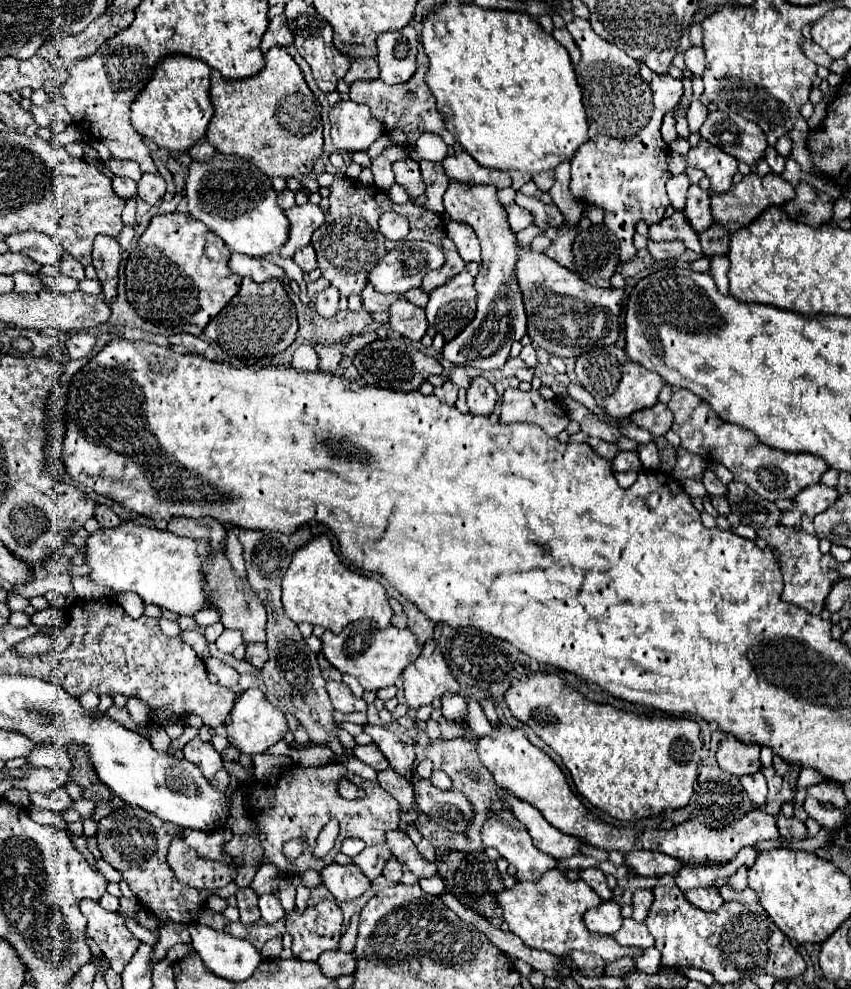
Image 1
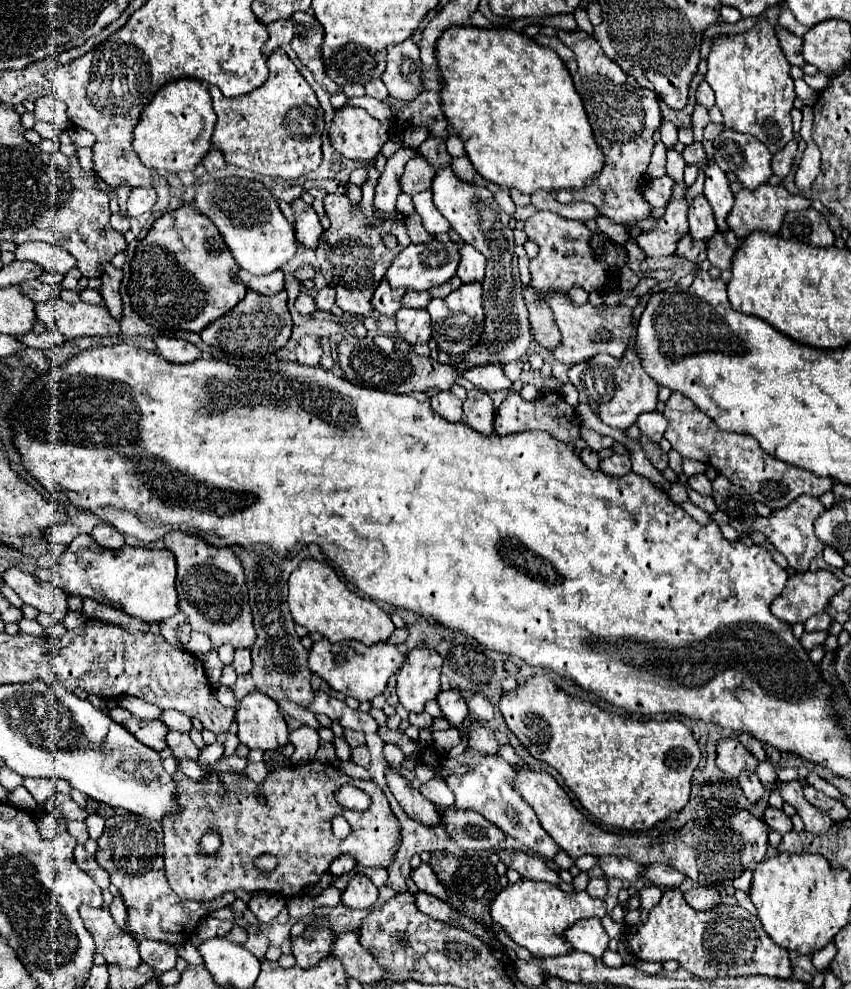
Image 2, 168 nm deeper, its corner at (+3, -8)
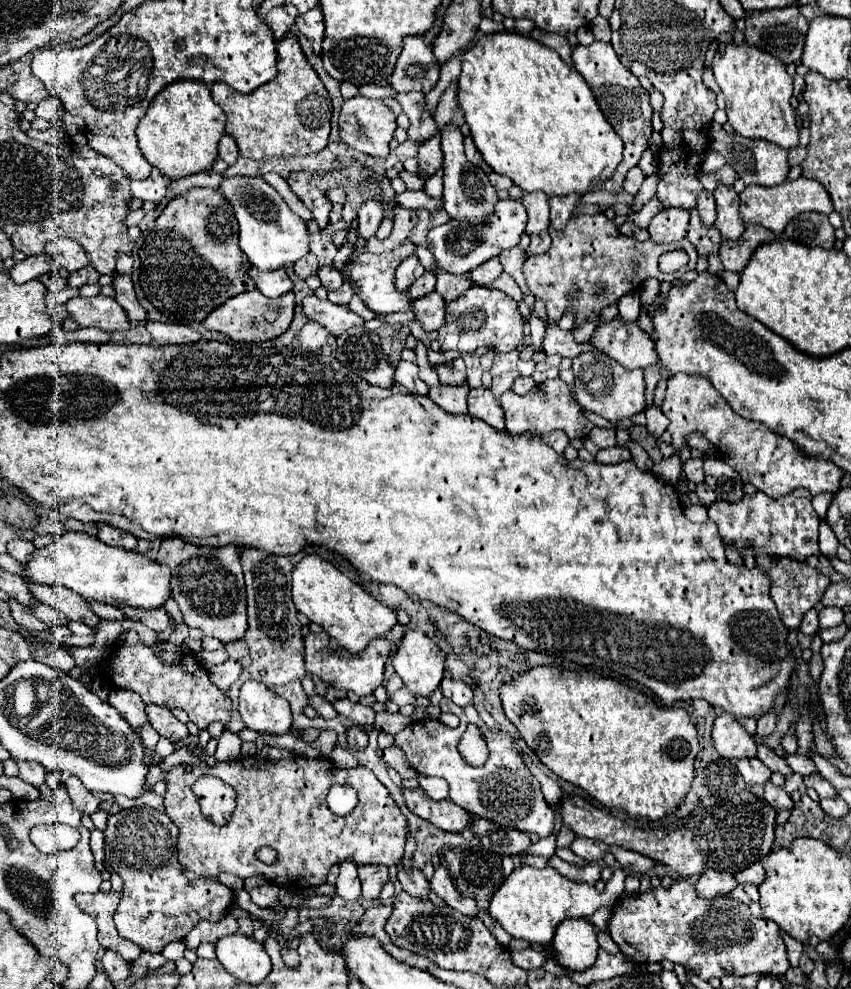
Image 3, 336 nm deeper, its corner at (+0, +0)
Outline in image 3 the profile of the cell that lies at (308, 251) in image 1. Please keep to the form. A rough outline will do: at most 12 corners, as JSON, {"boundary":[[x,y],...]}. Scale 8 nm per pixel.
{"boundary":[[312,252],[294,264],[300,278],[318,272],[316,256]]}

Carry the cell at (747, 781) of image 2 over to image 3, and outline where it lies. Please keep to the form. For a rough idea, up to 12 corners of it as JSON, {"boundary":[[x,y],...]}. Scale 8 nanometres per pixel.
{"boundary":[[744,758],[738,770],[746,784],[766,784],[770,768],[758,758]]}

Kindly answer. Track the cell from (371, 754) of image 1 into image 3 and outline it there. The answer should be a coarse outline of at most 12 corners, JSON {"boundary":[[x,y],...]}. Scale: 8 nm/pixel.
{"boundary":[[358,726],[346,728],[350,750],[364,750],[368,746],[366,730]]}

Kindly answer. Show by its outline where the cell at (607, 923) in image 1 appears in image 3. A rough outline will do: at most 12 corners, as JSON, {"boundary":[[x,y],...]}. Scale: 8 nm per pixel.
{"boundary":[[558,924],[550,946],[570,972],[590,968],[600,950],[594,924]]}

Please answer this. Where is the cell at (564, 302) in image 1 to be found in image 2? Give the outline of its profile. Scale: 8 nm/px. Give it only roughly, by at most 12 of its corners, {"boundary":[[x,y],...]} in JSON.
{"boundary":[[567,292],[537,294],[561,342],[557,362],[599,352],[615,358],[633,334],[629,306],[573,304]]}

